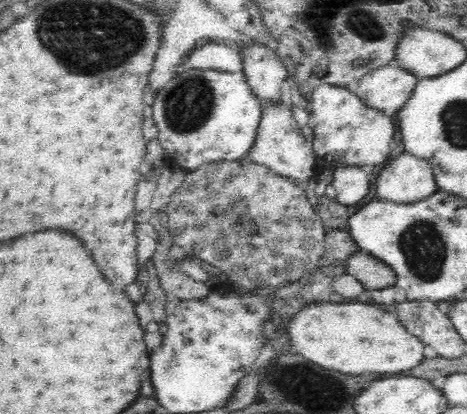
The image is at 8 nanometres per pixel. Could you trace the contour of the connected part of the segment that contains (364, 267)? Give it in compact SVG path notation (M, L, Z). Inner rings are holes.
M370 253L351 254L345 262L345 269L345 273L354 276L365 289L380 290L396 284L396 273Z

